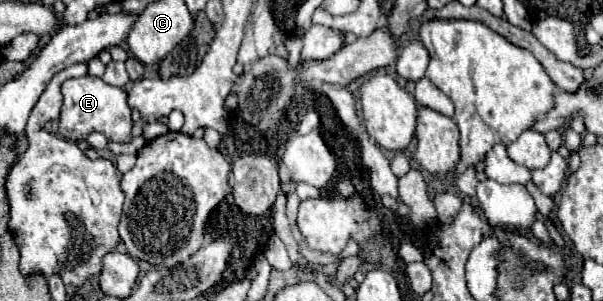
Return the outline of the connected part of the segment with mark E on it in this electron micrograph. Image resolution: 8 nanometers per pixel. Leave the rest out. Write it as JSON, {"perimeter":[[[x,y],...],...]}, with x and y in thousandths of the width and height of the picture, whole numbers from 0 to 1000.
{"perimeter":[[[134,252],[104,272],[104,352],[101,352],[101,399],[98,399],[98,445],[111,465],[134,472],[151,439],[174,445],[184,472],[217,472],[217,359],[211,346],[211,306],[204,292],[184,286],[161,252]]]}

